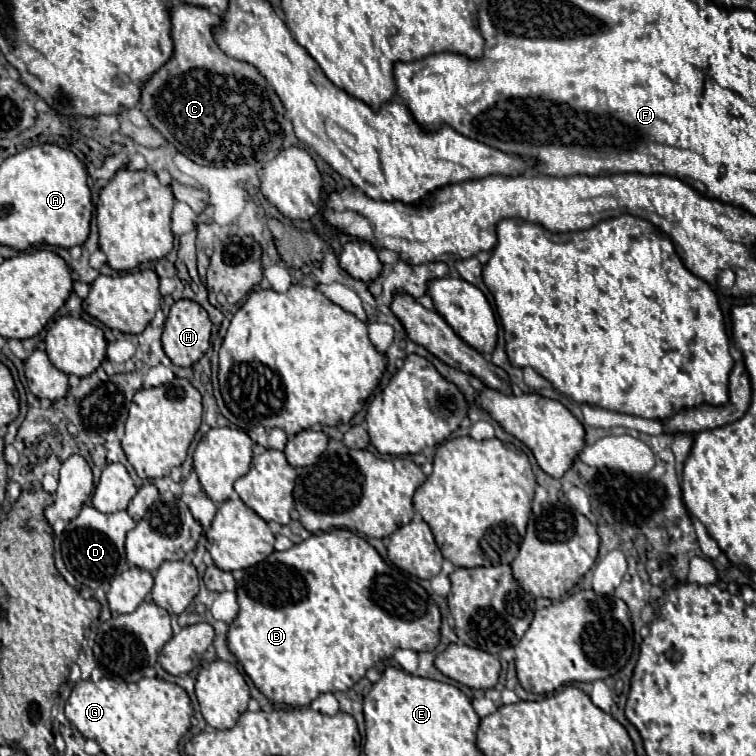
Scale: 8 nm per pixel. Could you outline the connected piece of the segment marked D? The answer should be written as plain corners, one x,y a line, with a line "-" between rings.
83,506
79,516
69,522
65,532
63,562
67,570
89,588
105,586
129,568
125,558
125,536
131,528
135,528
135,522
127,512
103,514
91,506

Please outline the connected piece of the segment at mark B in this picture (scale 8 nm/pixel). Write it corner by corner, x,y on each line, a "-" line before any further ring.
331,530
313,534
311,538
295,544
293,548
285,552
273,552
265,562
251,566
243,570
243,580
237,584
237,602
239,602
239,614
229,626
227,642
229,650
237,656
241,666
245,668
247,676
253,680
253,684
275,704
289,704
289,706
309,706
319,694
325,692
337,692
337,690
349,690
353,684
357,684
365,672
379,660
389,660
397,648
411,648
415,652
433,652
441,638
441,612
437,602
417,584
411,574
391,568
385,564
385,560
379,556
379,552
367,544
359,534
351,530

